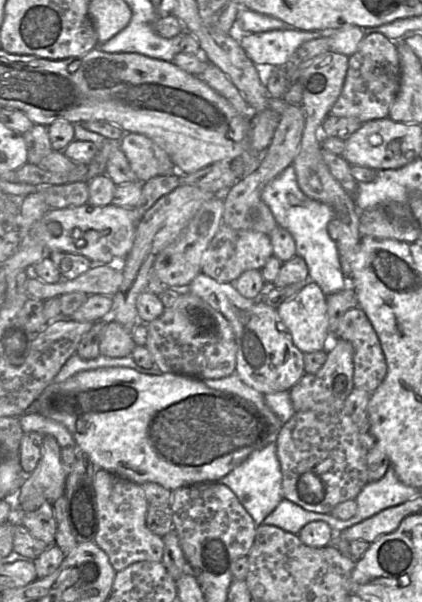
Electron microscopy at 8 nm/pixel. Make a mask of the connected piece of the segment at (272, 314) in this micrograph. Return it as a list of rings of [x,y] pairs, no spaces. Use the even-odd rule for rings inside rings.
[[[202,272],[191,281],[187,289],[221,312],[230,323],[237,345],[235,372],[245,384],[267,395],[289,391],[300,381],[305,374],[304,353],[294,345],[277,309],[258,298],[243,297],[234,283],[218,282]]]

